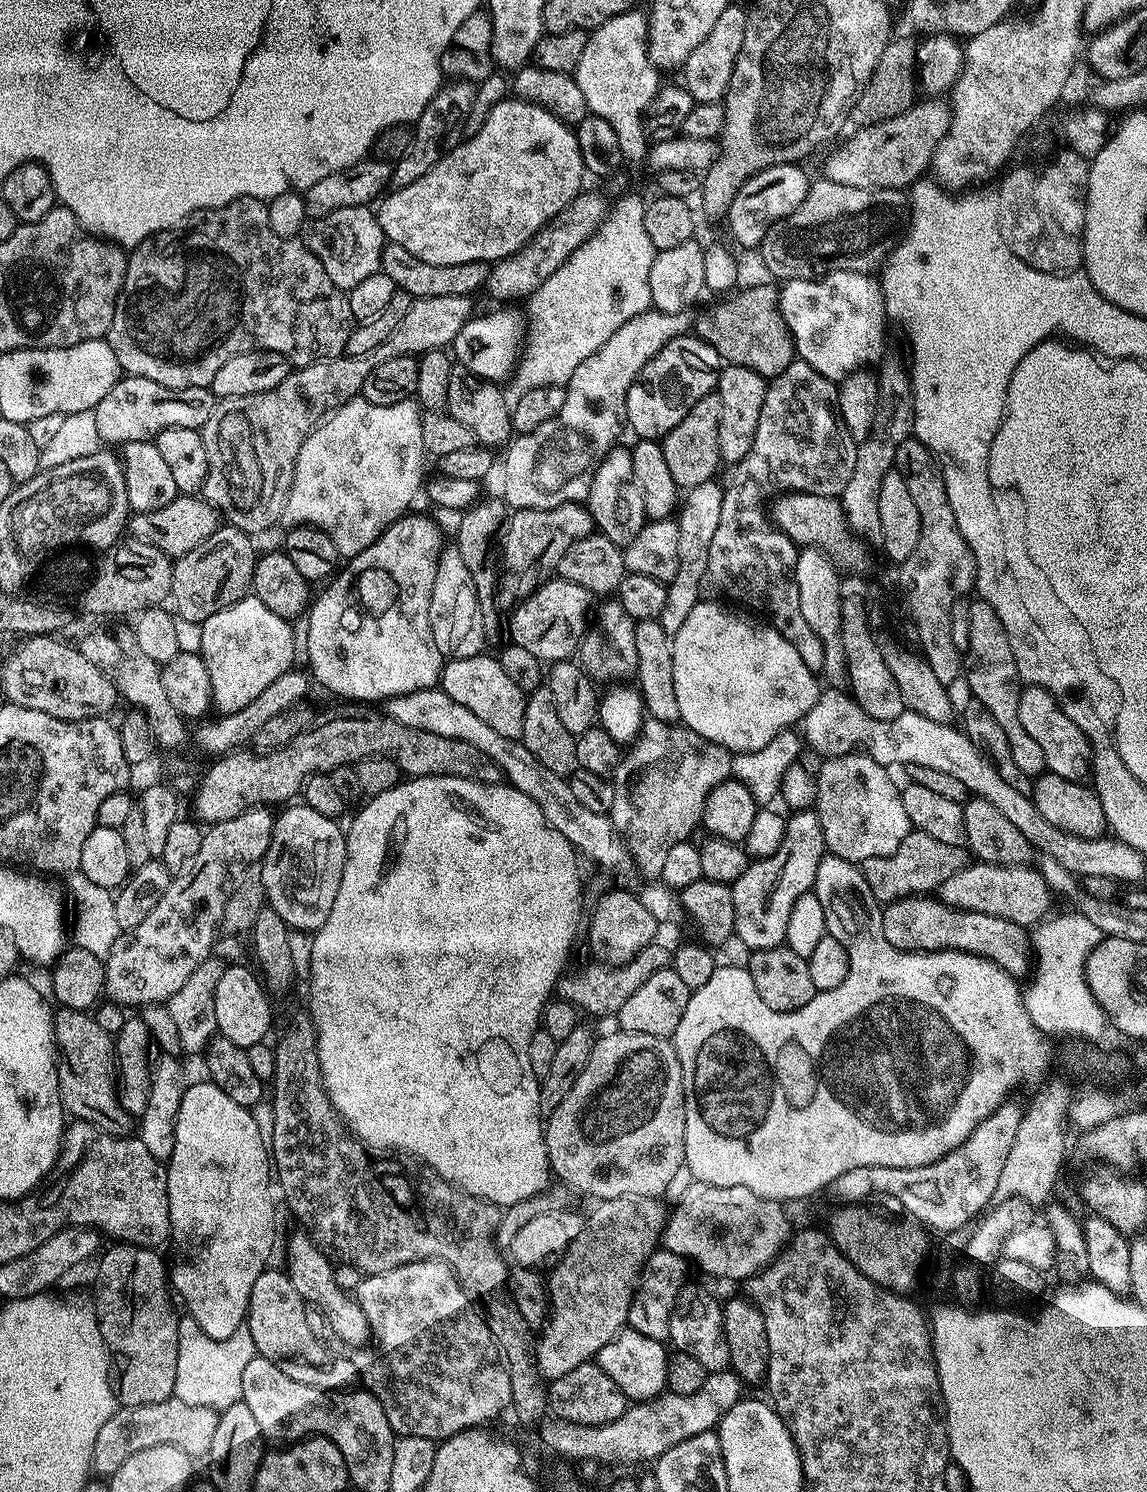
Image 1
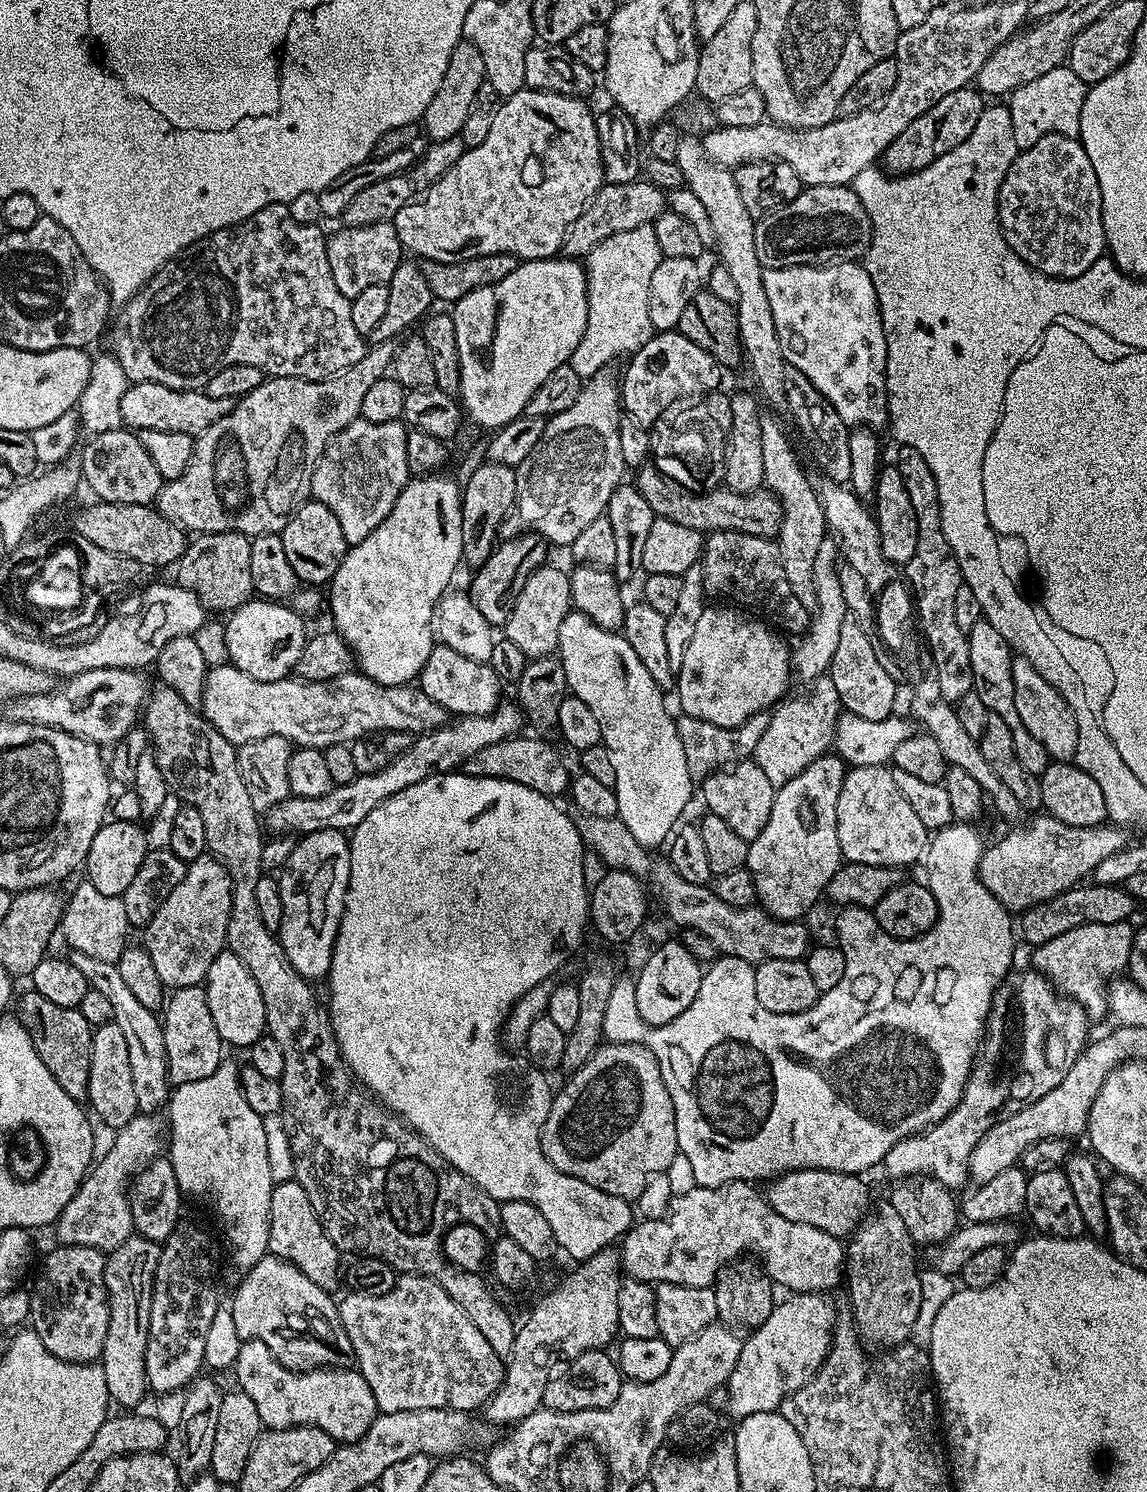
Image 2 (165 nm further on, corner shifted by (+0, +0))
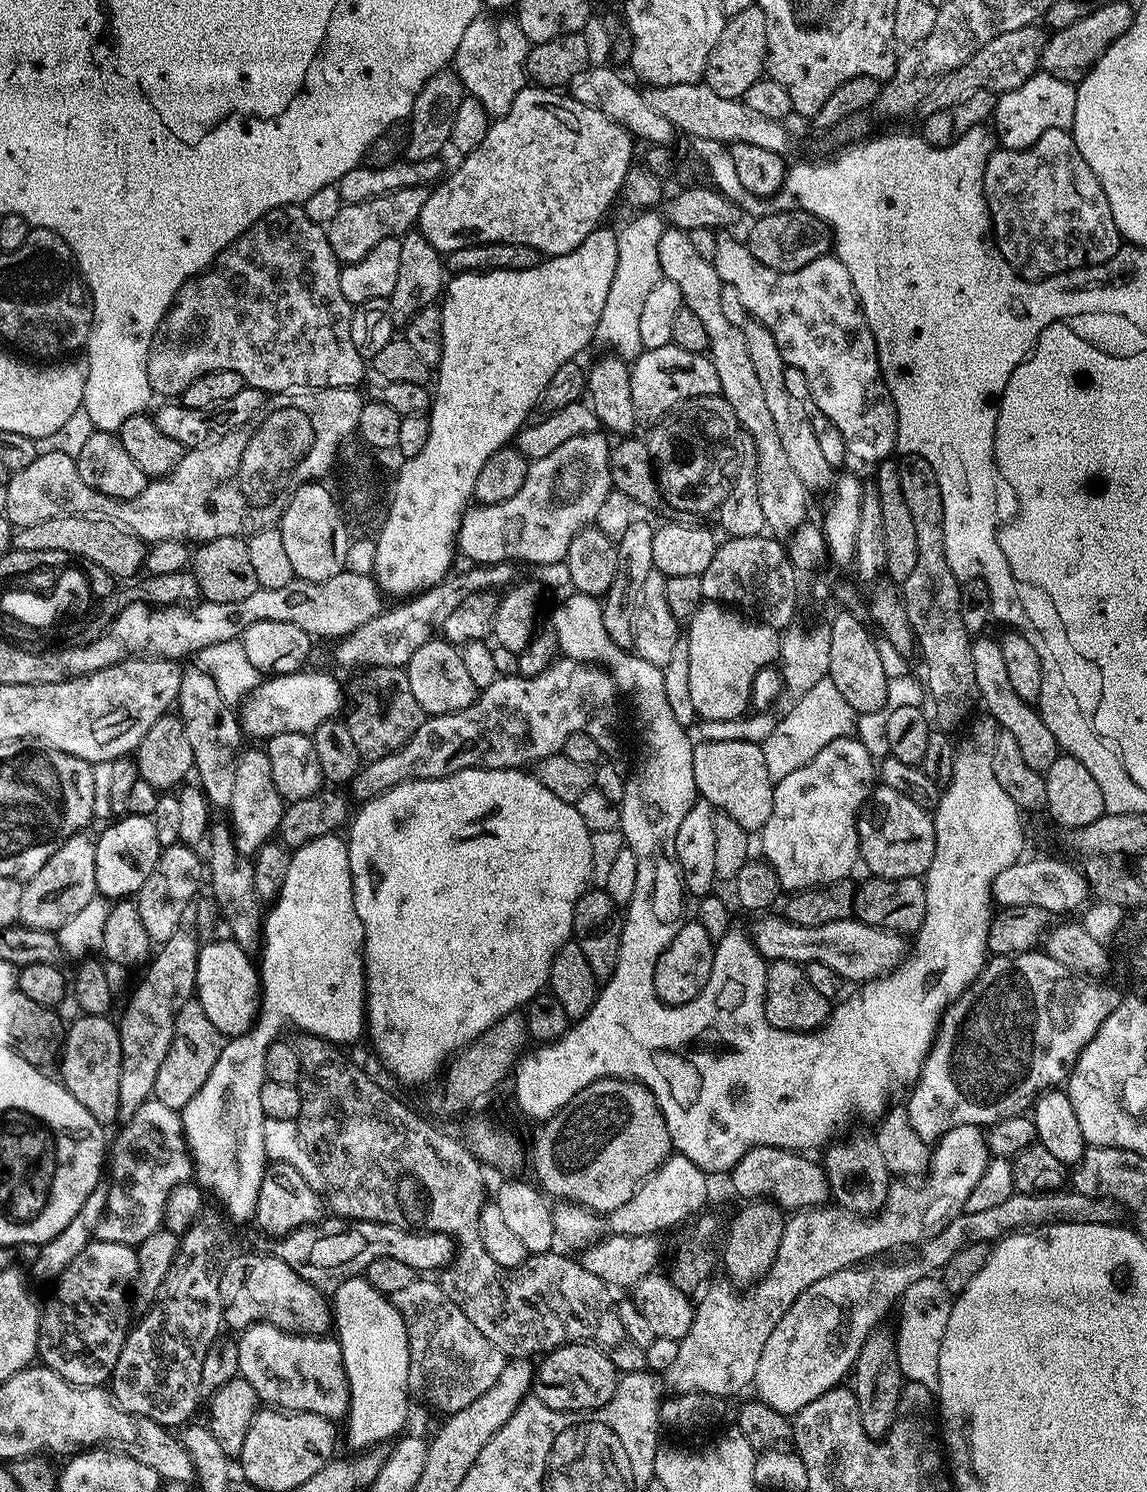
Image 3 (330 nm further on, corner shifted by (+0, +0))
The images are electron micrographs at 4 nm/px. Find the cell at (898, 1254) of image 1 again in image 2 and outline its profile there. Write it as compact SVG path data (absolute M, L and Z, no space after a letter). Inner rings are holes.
M799 1168L797 1172L785 1172L773 1179L766 1188L766 1199L769 1206L782 1218L790 1218L790 1222L802 1222L806 1226L814 1226L818 1230L826 1230L826 1234L841 1238L851 1237L860 1225L861 1220L869 1215L868 1188L859 1175L850 1172L831 1172L817 1168Z

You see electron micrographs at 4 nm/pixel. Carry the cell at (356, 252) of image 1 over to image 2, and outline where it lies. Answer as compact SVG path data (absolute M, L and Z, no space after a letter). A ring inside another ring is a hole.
M378 222L370 226L340 226L336 233L327 237L330 274L334 274L334 283L338 290L349 298L362 294L369 286L378 286L394 278L402 259L402 245L396 233L395 223Z

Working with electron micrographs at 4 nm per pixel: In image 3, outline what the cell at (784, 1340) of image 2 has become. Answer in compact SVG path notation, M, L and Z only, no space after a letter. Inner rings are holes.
M1061 1190L1059 1192L1035 1192L1026 1194L1025 1192L1013 1191L1006 1202L998 1206L987 1208L987 1210L977 1210L970 1214L963 1211L943 1228L934 1238L924 1240L921 1244L915 1245L905 1256L900 1256L897 1260L892 1258L876 1258L871 1262L861 1262L850 1268L843 1268L826 1278L821 1278L819 1282L814 1282L814 1286L807 1288L782 1314L778 1326L766 1338L766 1346L762 1348L762 1358L758 1358L758 1370L754 1381L755 1395L759 1401L773 1410L783 1414L795 1414L802 1410L802 1406L810 1406L814 1398L826 1394L832 1388L841 1383L844 1375L846 1377L853 1371L856 1365L859 1351L863 1344L884 1320L884 1315L897 1307L898 1301L905 1290L909 1289L914 1282L927 1276L936 1276L966 1246L975 1244L991 1245L1000 1240L1003 1236L1008 1236L1011 1232L1021 1232L1030 1228L1040 1228L1043 1224L1120 1224L1122 1209L1117 1200L1107 1196L1087 1196L1078 1194L1075 1190Z

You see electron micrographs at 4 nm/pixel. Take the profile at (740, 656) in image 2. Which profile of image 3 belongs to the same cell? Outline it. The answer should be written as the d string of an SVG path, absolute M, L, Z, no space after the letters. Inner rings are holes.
M701 610L694 613L686 624L686 639L690 650L690 698L700 720L714 718L738 718L749 711L748 699L756 684L756 675L767 664L775 665L780 655L781 633L777 629L749 618L736 610Z

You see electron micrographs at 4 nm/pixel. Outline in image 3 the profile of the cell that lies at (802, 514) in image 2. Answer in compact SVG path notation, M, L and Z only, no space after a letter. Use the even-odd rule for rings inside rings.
M665 227L662 238L658 241L658 262L660 263L661 277L678 286L682 290L684 306L694 310L706 326L706 338L708 339L707 355L711 356L714 362L714 370L718 370L720 379L720 395L730 402L730 410L734 410L737 425L750 438L754 438L754 450L756 451L756 481L758 482L758 499L762 502L762 514L767 531L776 538L788 538L801 523L809 519L808 496L810 489L804 485L802 478L790 466L786 458L782 441L778 439L778 429L774 427L774 417L766 406L766 397L762 395L762 386L758 383L758 374L754 374L754 365L750 363L750 354L746 351L746 338L743 327L735 325L725 317L721 307L721 295L724 284L718 278L718 270L714 270L712 262L706 261L694 250L689 233L683 228Z

